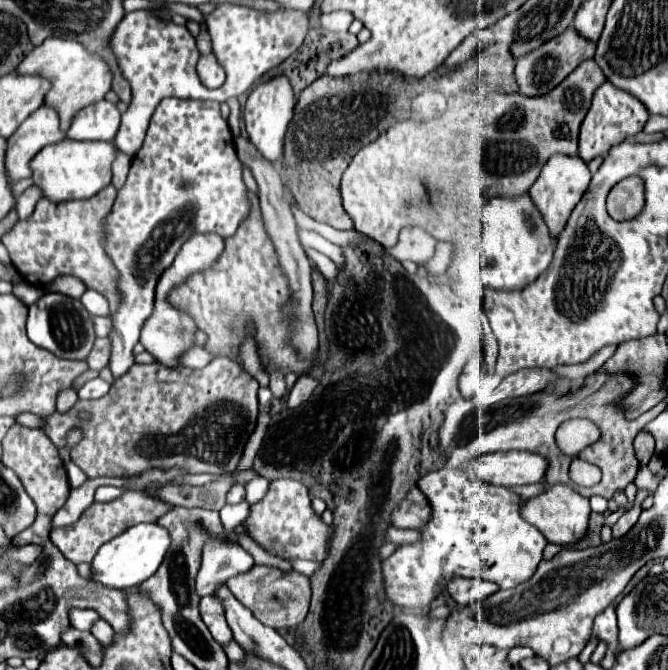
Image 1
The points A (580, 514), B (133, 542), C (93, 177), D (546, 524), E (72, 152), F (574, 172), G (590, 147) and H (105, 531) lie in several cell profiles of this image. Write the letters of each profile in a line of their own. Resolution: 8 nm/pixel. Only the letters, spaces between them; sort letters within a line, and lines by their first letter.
A D
B
C E
F
G
H

